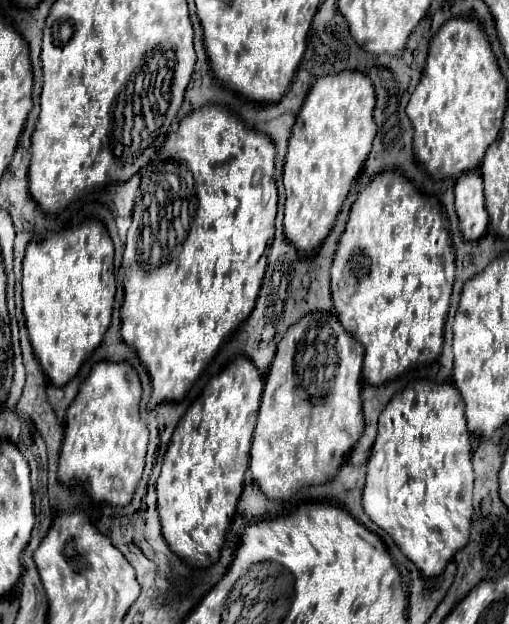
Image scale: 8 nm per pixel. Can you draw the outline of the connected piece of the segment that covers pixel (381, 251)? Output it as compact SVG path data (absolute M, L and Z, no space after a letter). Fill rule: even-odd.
M384 171L380 175L376 175L372 179L372 183L358 195L356 203L352 205L348 223L346 223L346 231L340 237L336 255L334 255L334 263L332 263L332 299L334 299L334 309L338 315L338 321L342 323L342 327L354 337L358 339L366 353L364 353L364 365L362 365L362 375L366 385L382 385L390 379L396 379L398 375L402 375L408 367L416 365L416 363L434 363L440 353L442 353L442 343L444 343L444 321L446 321L446 313L450 309L450 297L452 297L452 285L454 285L454 253L452 253L452 245L450 245L450 235L448 235L448 219L442 213L438 203L430 203L428 197L420 195L414 185L398 171Z

